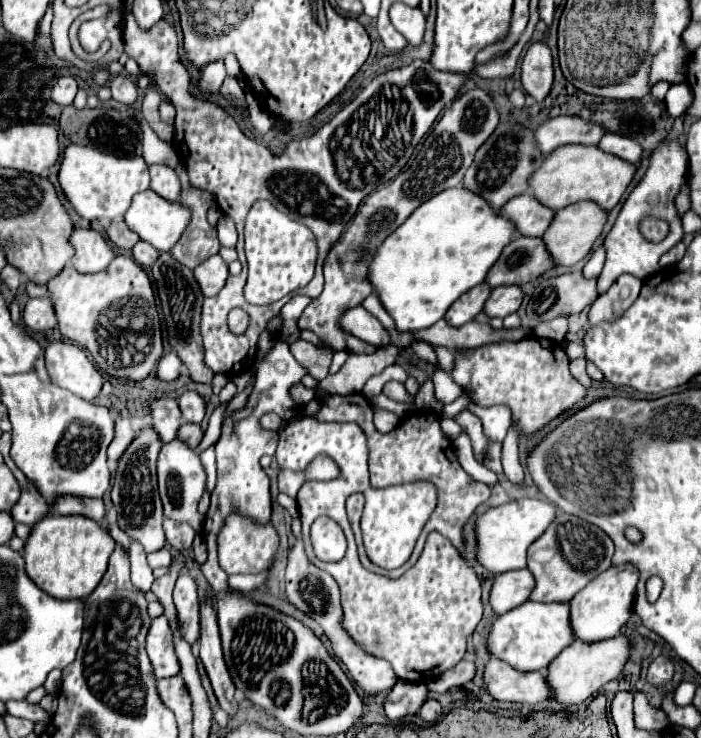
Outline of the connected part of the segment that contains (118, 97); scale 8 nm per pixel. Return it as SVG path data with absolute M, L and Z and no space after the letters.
M125 75L113 77L109 83L109 89L111 89L115 101L121 101L121 103L135 103L137 101L137 85L131 77L125 77Z

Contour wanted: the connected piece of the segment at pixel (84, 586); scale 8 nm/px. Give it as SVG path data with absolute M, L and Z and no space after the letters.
M45 515L31 531L23 547L27 577L55 599L85 599L99 585L115 541L95 521L75 515Z

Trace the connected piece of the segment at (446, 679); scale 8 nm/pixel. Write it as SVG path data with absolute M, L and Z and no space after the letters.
M461 661L459 665L443 671L437 679L427 683L427 689L433 693L447 693L451 687L461 687L463 683L471 681L475 675L475 665L469 661Z

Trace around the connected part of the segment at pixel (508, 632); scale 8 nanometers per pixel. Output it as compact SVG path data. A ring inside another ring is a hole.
M531 603L523 605L499 615L487 637L487 651L515 667L517 671L543 671L563 647L573 641L569 629L569 603Z

